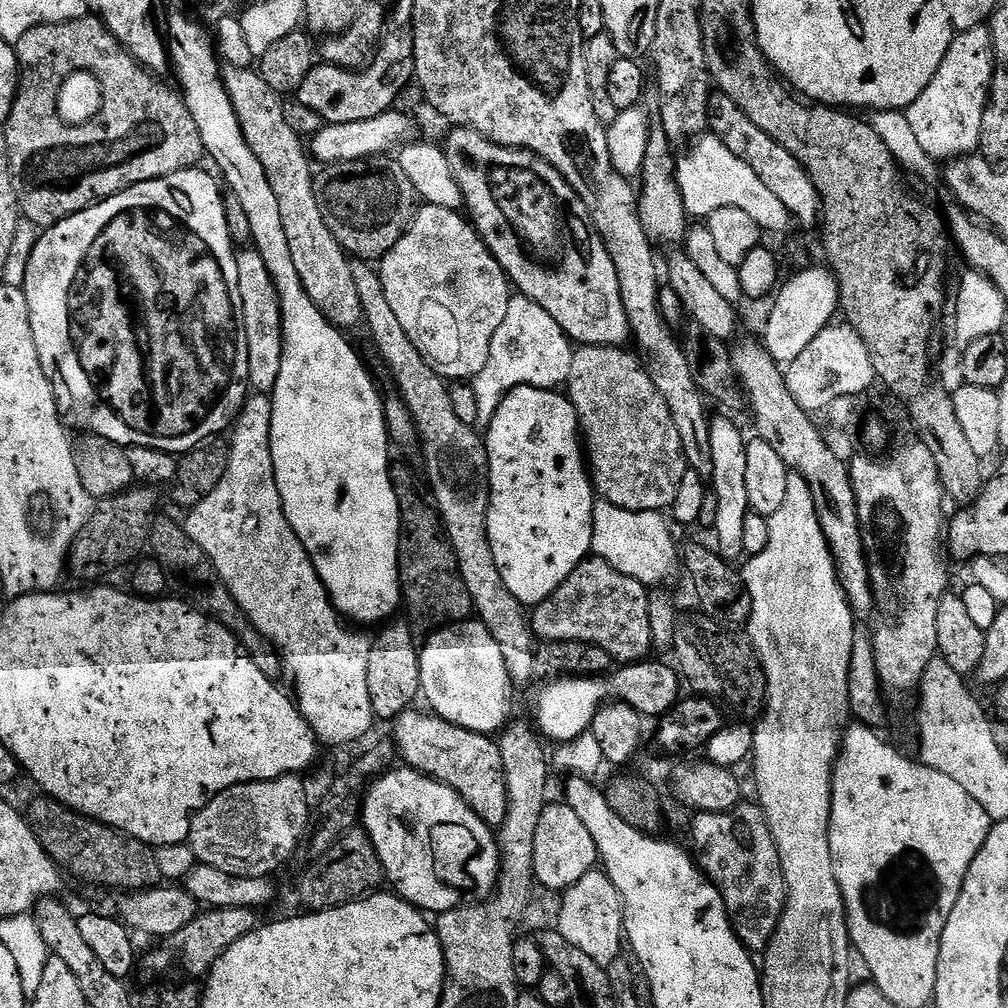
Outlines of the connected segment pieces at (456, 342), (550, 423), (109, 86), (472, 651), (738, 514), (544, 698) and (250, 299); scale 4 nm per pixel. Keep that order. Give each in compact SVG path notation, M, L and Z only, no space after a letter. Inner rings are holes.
M424 204L417 211L412 224L405 230L404 237L385 254L383 260L379 261L378 264L382 286L386 290L386 298L390 301L390 307L394 310L394 315L398 317L398 323L402 325L402 330L406 330L406 338L410 338L410 342L414 342L418 354L422 354L422 358L426 363L448 382L453 382L452 380L471 381L486 366L486 362L490 358L490 342L494 338L498 326L502 326L502 318L506 318L506 310L510 299L510 281L508 277L500 269L499 262L490 254L490 250L484 245L484 241L480 239L479 232L469 221L467 224L460 215L461 213L454 208Z
M522 386L504 395L486 428L490 550L494 550L506 590L520 604L535 606L550 598L592 552L594 489L582 451L580 420L567 395L550 388Z
M95 14L83 16L80 20L71 20L65 24L41 24L39 28L31 28L20 33L19 40L14 44L16 57L19 62L19 90L15 96L14 109L10 112L10 118L4 121L3 132L6 134L8 165L11 170L11 182L16 191L16 200L20 204L20 210L25 221L37 224L40 230L50 229L66 217L78 214L86 210L91 204L99 204L101 200L108 200L111 196L117 196L120 192L138 186L142 182L161 180L163 176L169 176L175 172L185 172L188 168L197 167L205 159L206 153L202 146L202 134L198 134L198 125L195 124L190 110L184 104L184 97L175 87L167 86L158 81L153 73L140 66L128 51L118 42L116 38L108 33L108 27L101 22L100 17ZM75 72L88 72L100 84L101 88L101 110L97 116L80 127L71 127L60 117L58 112L58 100L61 86L68 76Z
M469 618L431 633L420 654L420 691L435 715L471 732L496 734L513 719L514 685L498 642L479 619Z
M713 419L711 421L712 429L710 430L710 454L714 458L714 474L712 475L712 479L710 481L710 492L711 495L714 496L717 500L717 514L715 516L715 525L714 525L714 533L716 532L716 540L720 545L718 545L718 551L725 558L725 560L729 562L736 562L736 559L741 559L744 556L744 547L742 546L742 533L744 531L744 527L746 527L746 518L748 517L748 513L750 511L748 507L748 499L746 498L746 436L743 436L742 433L739 432L738 429L735 428L734 425L731 424L728 420L716 420Z
M641 662L620 666L611 675L556 678L545 683L548 685L536 696L537 725L535 724L535 727L539 735L549 741L550 739L560 740L556 742L577 740L579 736L585 735L591 729L592 719L609 701L629 704L633 710L645 718L667 717L681 699L682 677L671 663L668 663L669 665L650 663Z
M255 250L241 251L236 261L238 262L238 294L242 294L242 318L248 351L248 383L253 393L271 394L278 382L278 370L282 370L284 353L284 319L280 313L280 296L276 293L276 287L270 278L270 270L266 270L266 262L262 262L262 258Z

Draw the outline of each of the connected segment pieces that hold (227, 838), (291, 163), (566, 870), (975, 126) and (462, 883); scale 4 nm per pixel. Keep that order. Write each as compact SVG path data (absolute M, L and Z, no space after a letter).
M296 774L279 776L219 792L192 818L187 843L192 845L197 861L235 876L271 877L275 868L298 852L310 824L308 792L300 780Z
M225 67L222 75L234 114L238 114L242 134L250 150L254 150L254 158L262 162L262 170L266 170L266 178L270 178L270 186L278 198L282 226L290 241L290 258L294 258L294 270L298 270L298 278L302 278L306 294L335 328L349 330L356 323L359 325L364 311L354 286L352 265L334 234L330 234L322 218L322 210L318 210L314 171L308 165L310 156L305 141L290 130L286 122L283 113L285 101L281 93L270 90L256 70Z
M567 802L559 803L545 804L542 818L538 818L538 834L534 834L534 870L539 887L541 884L552 892L563 894L597 867L598 853L590 830L582 826L582 818L574 814Z
M987 27L971 28L954 38L938 74L930 86L906 109L910 127L922 150L937 162L973 155L980 146L982 114L988 105L988 87L992 81L992 33Z
M407 766L385 772L363 797L362 827L372 839L374 850L378 850L387 883L393 884L391 887L395 895L401 896L425 914L463 908L487 900L497 891L502 863L497 833L488 827L485 820L480 819L455 788L446 786L440 780L423 776Z

